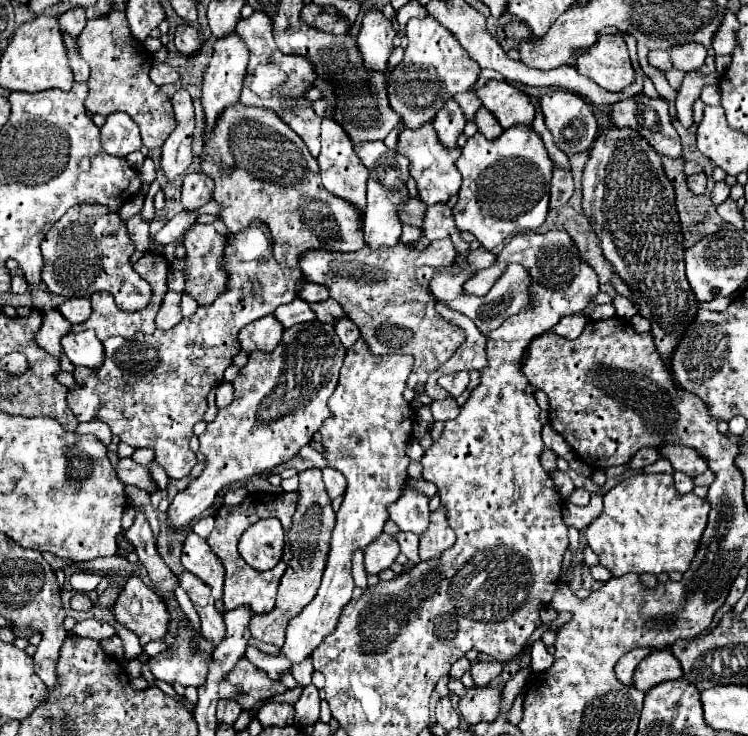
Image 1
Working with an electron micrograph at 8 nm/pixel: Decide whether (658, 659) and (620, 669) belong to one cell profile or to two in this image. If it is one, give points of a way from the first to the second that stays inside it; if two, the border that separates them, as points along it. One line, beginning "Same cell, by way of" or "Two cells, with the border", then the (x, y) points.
Two cells, with the border (633, 686), (633, 676), (635, 670), (637, 669), (637, 666), (641, 663), (641, 660), (643, 660), (643, 658), (646, 658), (652, 652), (652, 649)

